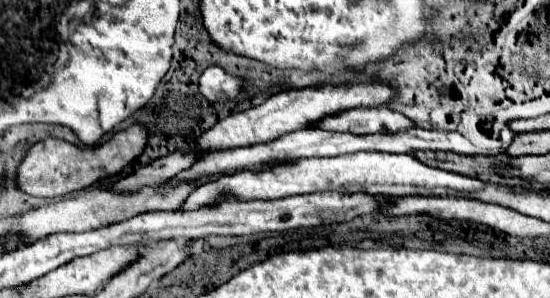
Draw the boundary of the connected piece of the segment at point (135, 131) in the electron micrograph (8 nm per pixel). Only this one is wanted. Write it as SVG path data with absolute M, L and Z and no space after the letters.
M131 125L123 131L117 131L109 141L95 147L77 147L59 137L47 137L35 143L23 163L17 169L19 189L33 197L59 197L73 191L81 191L91 187L93 183L119 175L125 167L129 167L145 149L149 141L149 129L143 125Z

